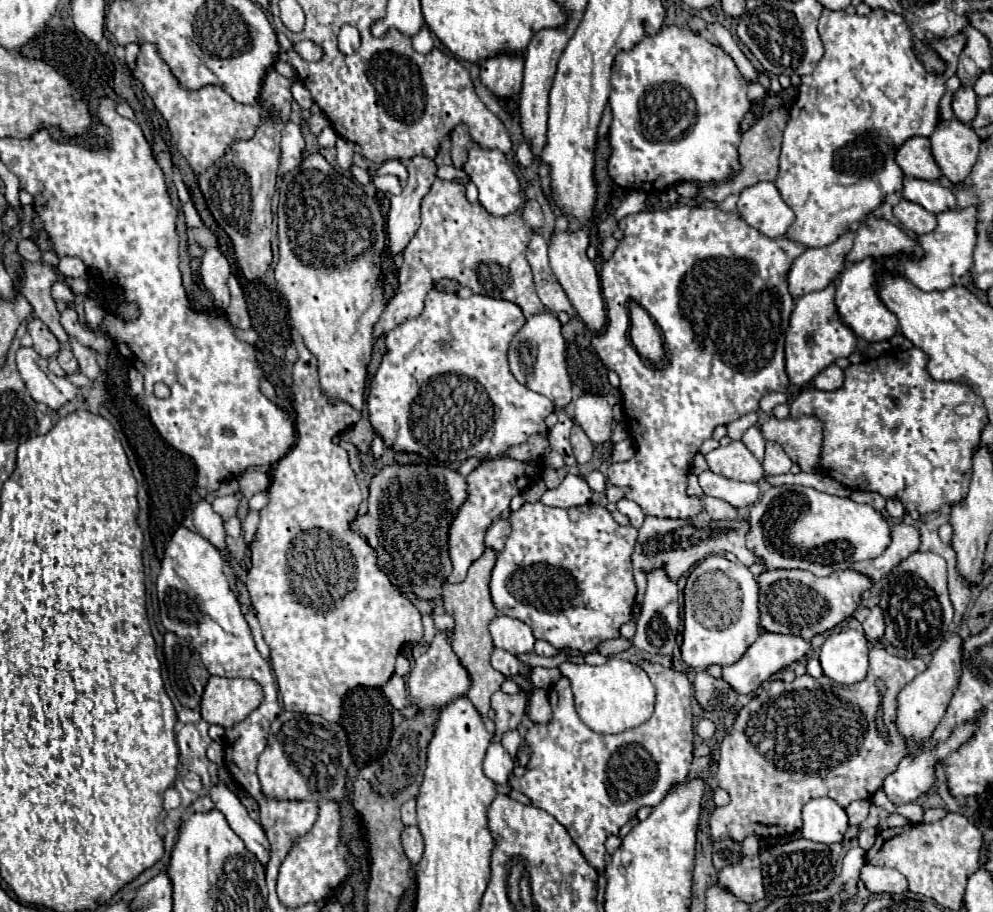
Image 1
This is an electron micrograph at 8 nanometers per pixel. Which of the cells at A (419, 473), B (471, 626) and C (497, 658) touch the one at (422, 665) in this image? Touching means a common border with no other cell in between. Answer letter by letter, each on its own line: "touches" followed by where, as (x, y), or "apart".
A: touches (419, 598)
B: touches (462, 666)
C: apart

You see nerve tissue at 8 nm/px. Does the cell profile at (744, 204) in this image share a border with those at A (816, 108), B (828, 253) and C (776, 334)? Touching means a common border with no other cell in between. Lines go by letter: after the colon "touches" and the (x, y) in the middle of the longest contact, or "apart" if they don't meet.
A: touches (788, 207)
B: apart
C: touches (756, 228)

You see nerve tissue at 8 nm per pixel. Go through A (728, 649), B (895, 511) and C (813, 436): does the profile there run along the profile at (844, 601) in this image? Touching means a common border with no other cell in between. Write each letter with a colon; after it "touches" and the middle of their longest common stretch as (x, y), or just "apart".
A: touches (757, 604)
B: apart
C: apart

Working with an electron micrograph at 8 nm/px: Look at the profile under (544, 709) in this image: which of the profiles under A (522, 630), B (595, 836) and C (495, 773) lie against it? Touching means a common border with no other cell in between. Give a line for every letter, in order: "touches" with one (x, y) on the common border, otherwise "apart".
A: apart
B: touches (551, 712)
C: apart

